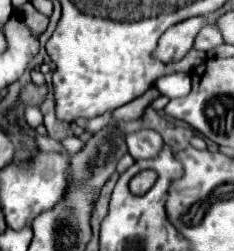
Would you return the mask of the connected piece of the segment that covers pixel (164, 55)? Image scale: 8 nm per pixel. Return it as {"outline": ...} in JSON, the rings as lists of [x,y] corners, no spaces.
{"outline":[[[196,16],[196,18],[182,20],[182,22],[174,24],[172,28],[168,28],[156,48],[158,60],[162,60],[162,62],[180,60],[194,46],[194,40],[204,24],[206,24],[206,18]]]}

